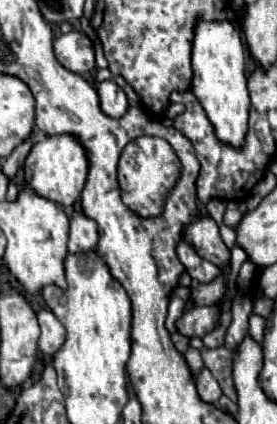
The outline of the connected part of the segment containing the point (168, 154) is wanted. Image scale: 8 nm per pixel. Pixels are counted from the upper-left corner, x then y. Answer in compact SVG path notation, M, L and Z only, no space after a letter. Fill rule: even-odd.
M135 138L129 142L119 160L119 184L123 202L135 210L139 216L157 216L163 210L165 196L169 188L179 178L179 158L175 156L173 148L161 138Z

